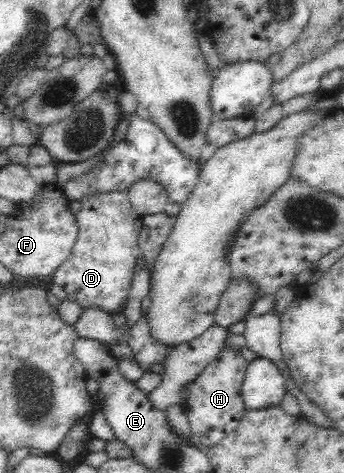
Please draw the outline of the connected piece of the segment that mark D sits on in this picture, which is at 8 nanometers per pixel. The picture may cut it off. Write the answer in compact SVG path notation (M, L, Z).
M108 190L104 194L94 192L88 196L82 196L80 200L73 203L78 234L70 256L54 270L50 281L54 286L59 286L64 290L66 299L78 303L83 309L95 306L108 314L120 313L126 304L126 300L128 300L128 296L130 296L134 272L137 272L141 258L138 236L143 230L143 215L134 209L127 194L128 192L121 192L120 190Z

